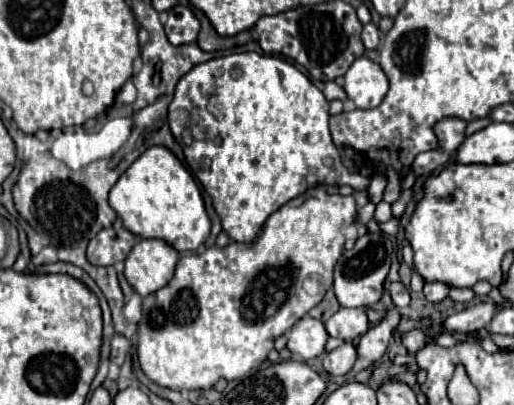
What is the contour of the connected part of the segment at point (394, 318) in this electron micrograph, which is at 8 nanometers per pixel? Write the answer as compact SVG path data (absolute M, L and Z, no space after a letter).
M390 309L386 313L386 317L380 321L380 325L376 327L370 327L358 341L358 359L350 371L348 377L354 377L358 371L374 365L384 353L386 353L386 347L388 347L388 341L392 337L392 331L398 327L400 323L400 315L398 311Z

